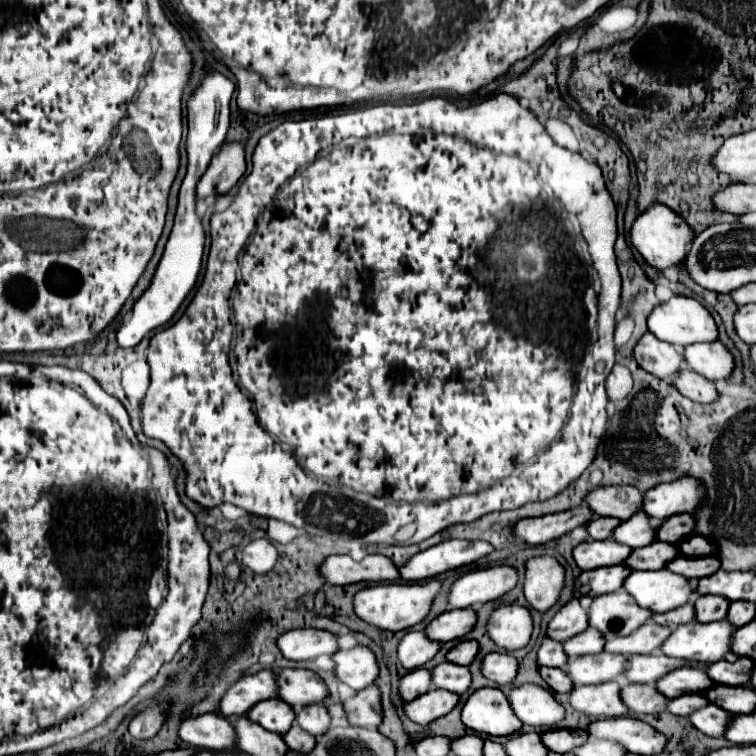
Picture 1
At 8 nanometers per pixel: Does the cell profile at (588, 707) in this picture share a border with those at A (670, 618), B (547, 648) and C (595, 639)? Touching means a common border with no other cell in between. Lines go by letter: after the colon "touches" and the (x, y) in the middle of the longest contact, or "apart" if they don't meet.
A: apart
B: apart
C: apart

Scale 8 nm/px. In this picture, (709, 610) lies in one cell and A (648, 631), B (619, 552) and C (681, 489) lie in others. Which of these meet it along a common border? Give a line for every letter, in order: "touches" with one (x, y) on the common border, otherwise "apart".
A: apart
B: apart
C: apart

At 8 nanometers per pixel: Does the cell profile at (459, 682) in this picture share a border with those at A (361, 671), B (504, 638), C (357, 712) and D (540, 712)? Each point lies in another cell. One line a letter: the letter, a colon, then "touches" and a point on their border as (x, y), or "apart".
A: apart
B: apart
C: apart
D: apart

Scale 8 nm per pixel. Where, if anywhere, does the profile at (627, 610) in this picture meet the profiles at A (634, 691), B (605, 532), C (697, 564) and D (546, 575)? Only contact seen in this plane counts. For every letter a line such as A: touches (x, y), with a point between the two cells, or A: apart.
A: apart
B: apart
C: apart
D: apart

